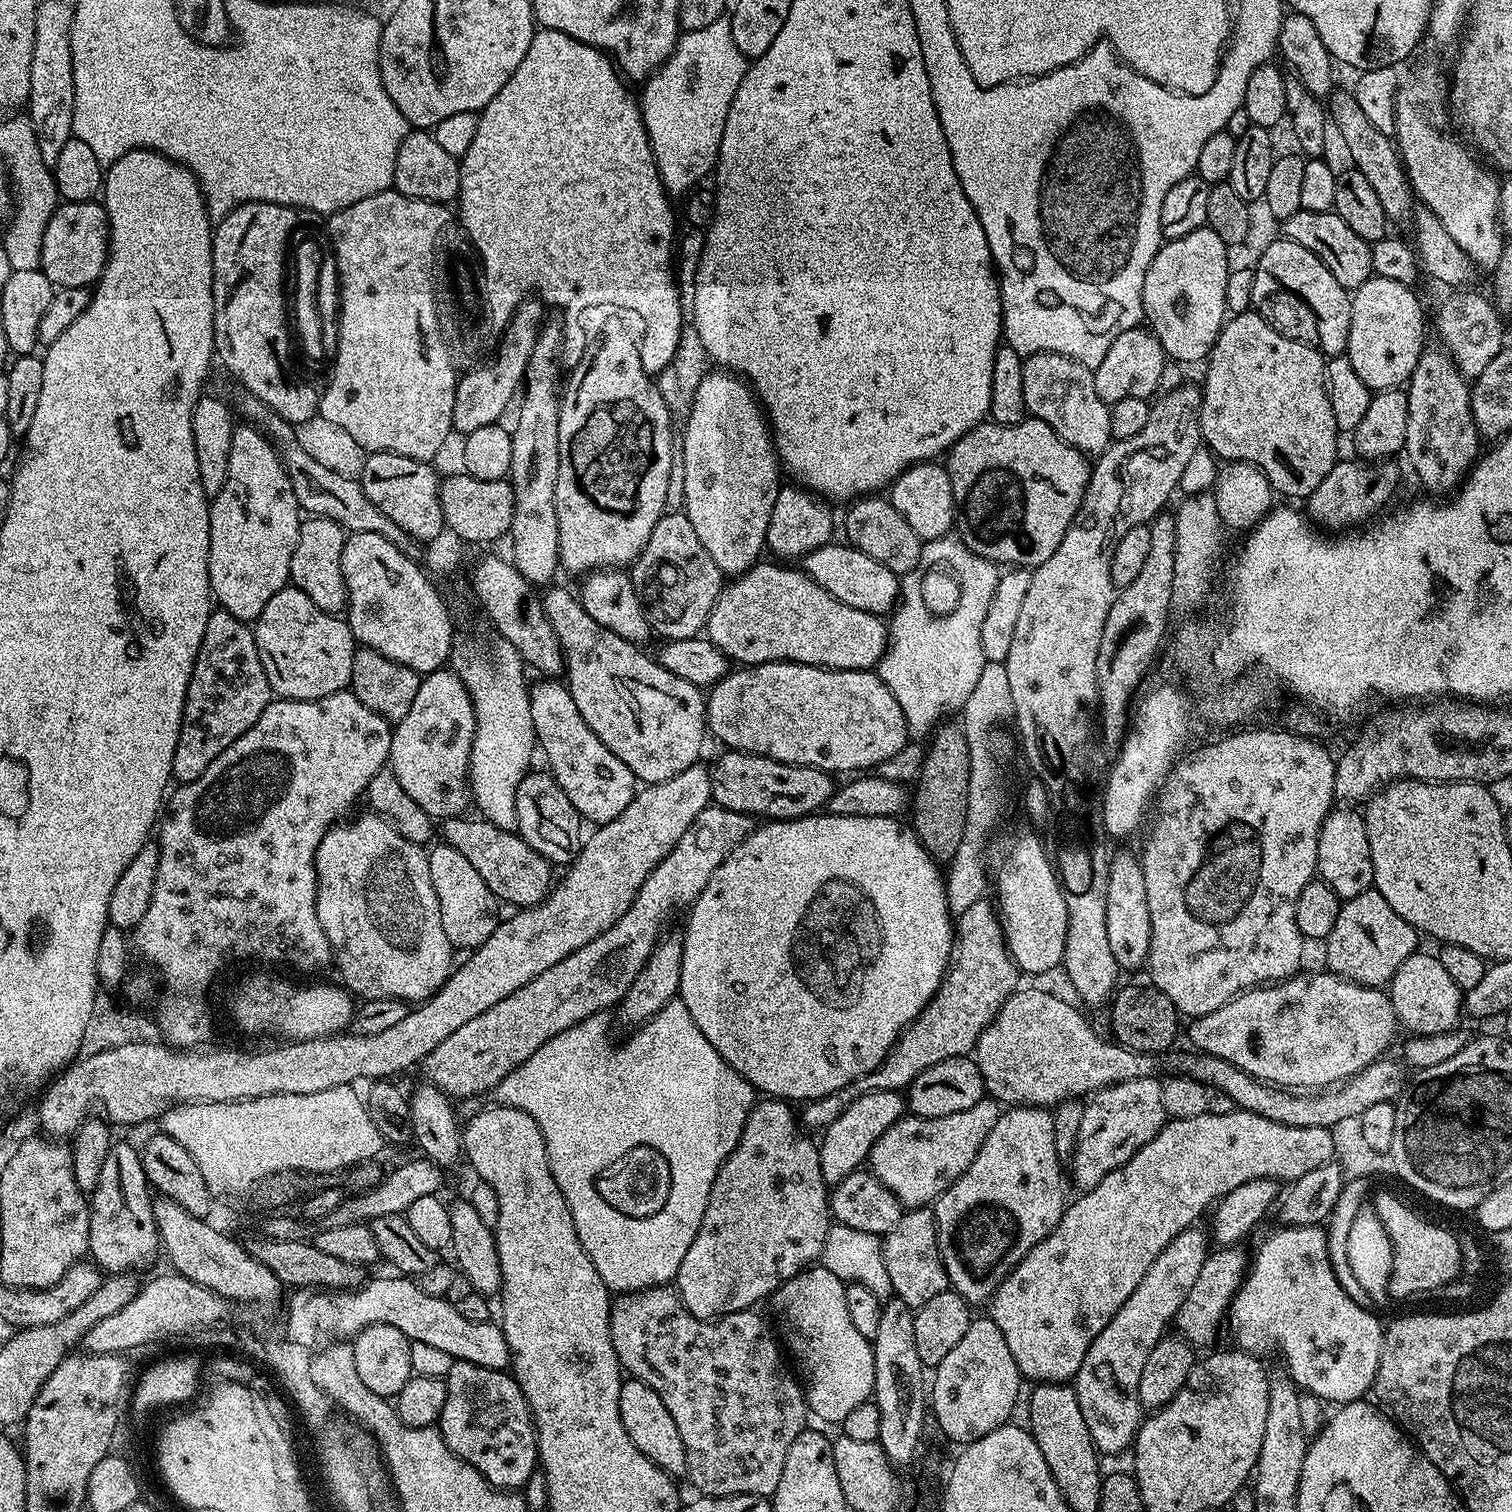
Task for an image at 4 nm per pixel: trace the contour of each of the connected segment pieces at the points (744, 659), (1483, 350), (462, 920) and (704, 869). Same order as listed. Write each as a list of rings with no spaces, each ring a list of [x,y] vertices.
[[[757,562],[753,564],[743,576],[725,583],[714,602],[714,610],[710,610],[706,639],[714,646],[718,646],[728,656],[729,661],[735,662],[740,666],[791,662],[793,664],[813,664],[815,668],[841,668],[842,670],[872,670],[877,667],[875,664],[883,658],[884,652],[886,656],[886,653],[889,651],[888,637],[890,635],[890,628],[881,617],[875,616],[872,612],[867,612],[866,610],[854,610],[854,606],[846,606],[842,602],[838,602],[834,598],[834,594],[822,590],[822,586],[818,582],[811,580],[803,570],[796,569],[795,572],[792,568],[779,568],[776,564],[764,563]]]
[[[1456,290],[1451,293],[1452,297],[1441,306],[1436,316],[1436,332],[1440,335],[1439,343],[1450,353],[1456,362],[1457,368],[1464,373],[1465,377],[1475,378],[1490,366],[1491,360],[1500,353],[1506,346],[1504,340],[1504,320],[1505,317],[1496,309],[1495,304],[1487,295],[1480,292],[1468,292],[1472,290]]]
[[[443,842],[437,843],[436,849],[428,852],[430,866],[430,882],[434,882],[434,894],[440,899],[442,914],[442,930],[446,930],[446,938],[452,943],[453,949],[468,948],[474,950],[494,934],[498,923],[496,896],[482,882],[478,870],[470,866],[469,860],[454,846]]]
[[[719,806],[704,808],[702,814],[698,814],[698,818],[690,822],[686,834],[678,838],[678,846],[674,846],[674,850],[670,850],[670,854],[666,854],[666,858],[658,862],[658,866],[648,875],[646,882],[642,882],[638,894],[632,899],[630,910],[626,910],[626,914],[622,914],[622,918],[618,918],[618,922],[614,922],[610,930],[598,934],[598,938],[586,942],[586,946],[562,958],[562,962],[542,970],[542,974],[526,982],[526,986],[514,990],[514,994],[502,998],[502,1002],[478,1014],[478,1018],[470,1018],[470,1022],[465,1022],[459,1030],[454,1030],[454,1034],[450,1034],[446,1042],[434,1046],[432,1053],[422,1061],[422,1069],[424,1068],[425,1074],[428,1075],[425,1076],[427,1083],[433,1084],[450,1098],[491,1093],[549,1038],[557,1036],[562,1030],[573,1028],[577,1022],[585,1020],[588,1016],[607,1013],[619,1005],[634,978],[638,978],[638,974],[646,966],[656,945],[656,939],[667,929],[664,927],[672,916],[672,908],[684,910],[691,906],[698,898],[698,894],[706,890],[706,882],[710,882],[714,870],[722,866],[724,859],[750,835],[753,827],[753,817],[746,812],[735,812]]]

